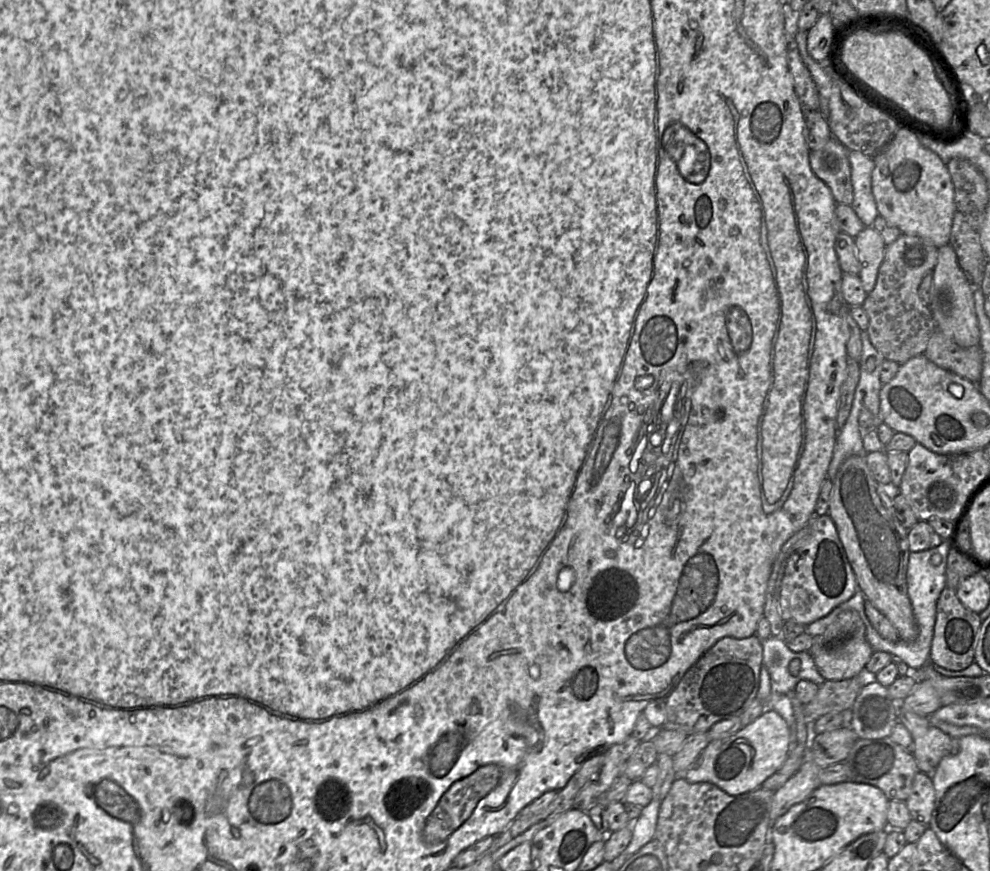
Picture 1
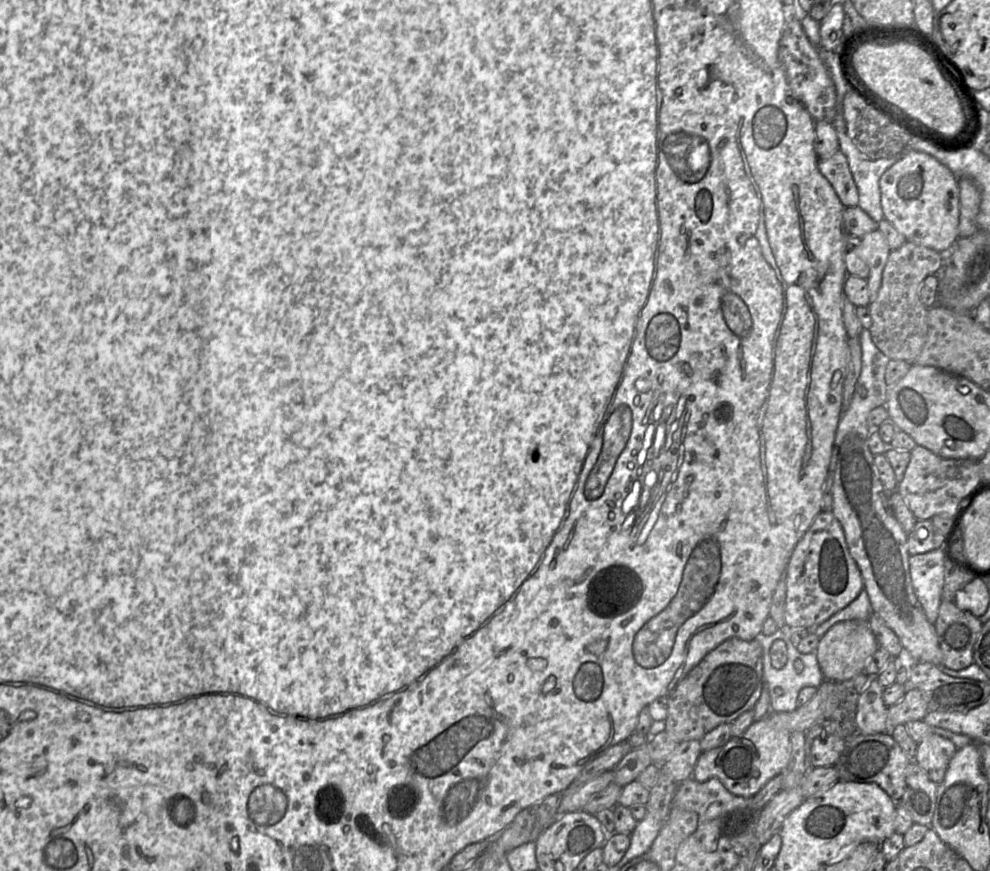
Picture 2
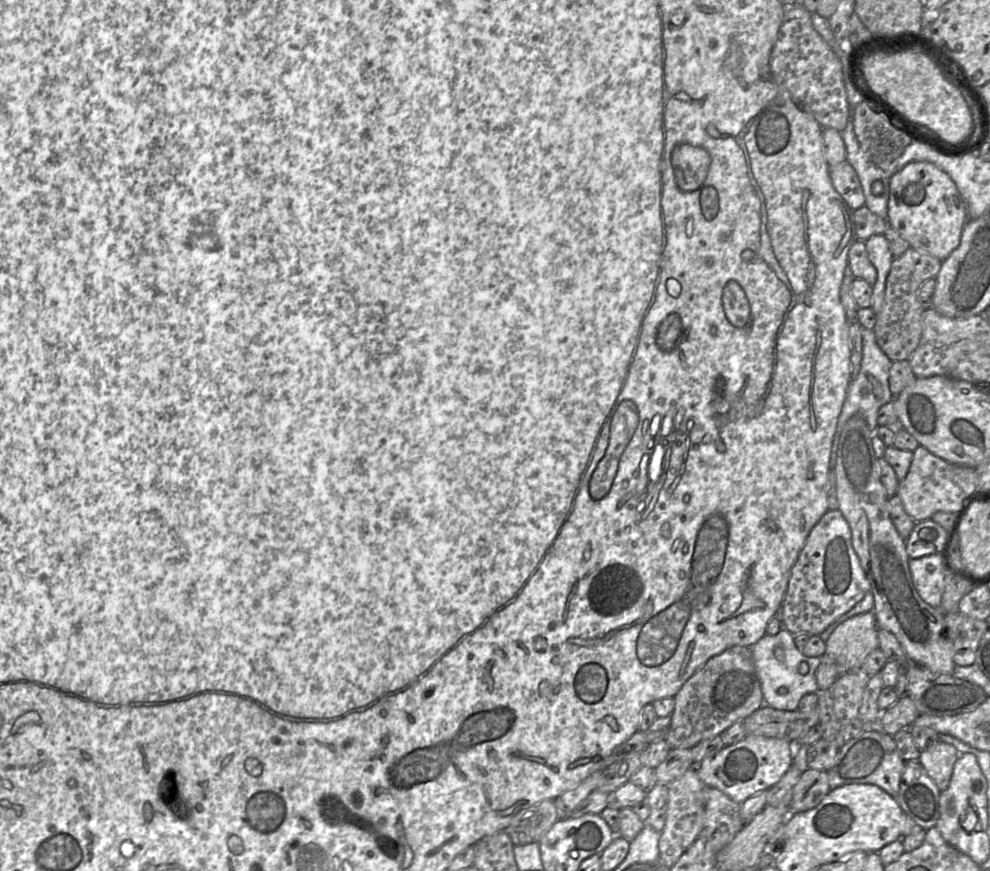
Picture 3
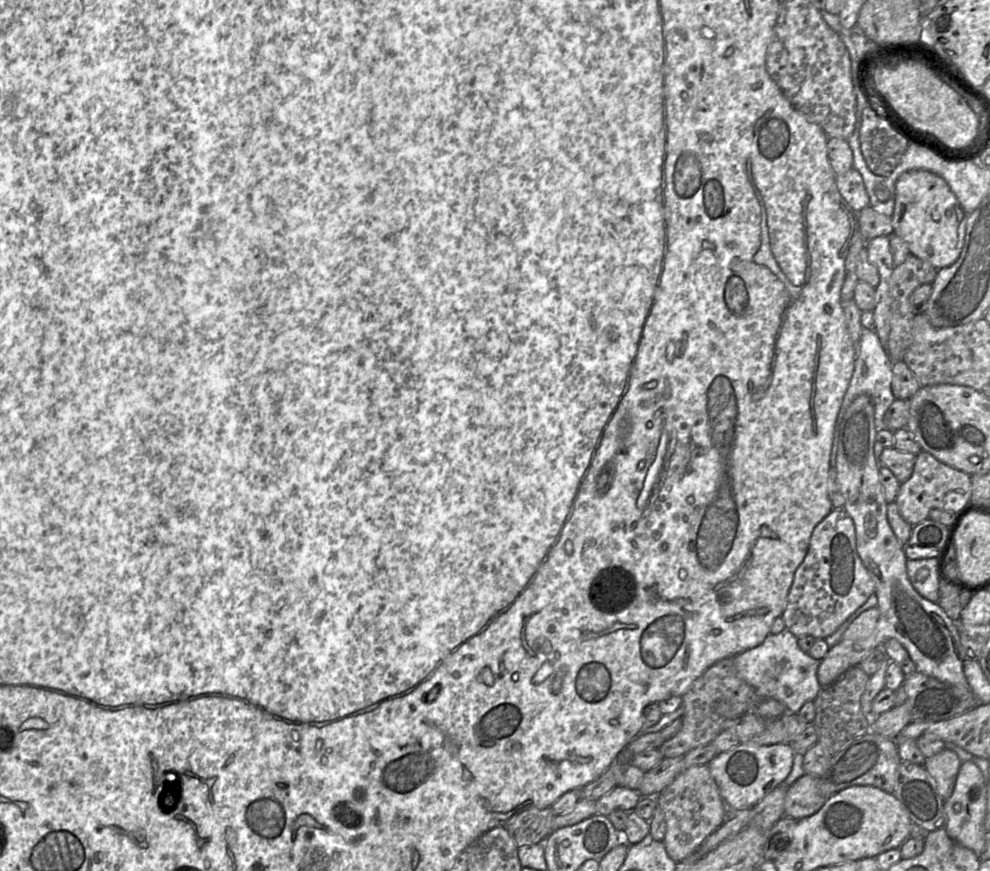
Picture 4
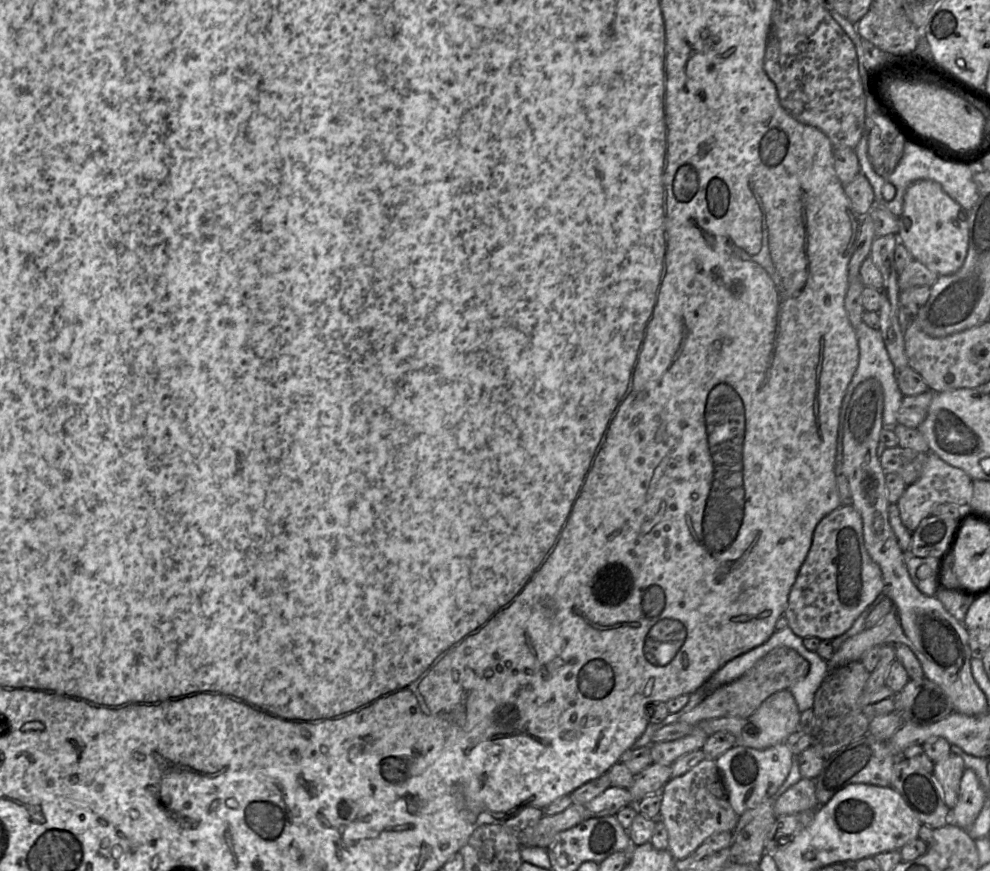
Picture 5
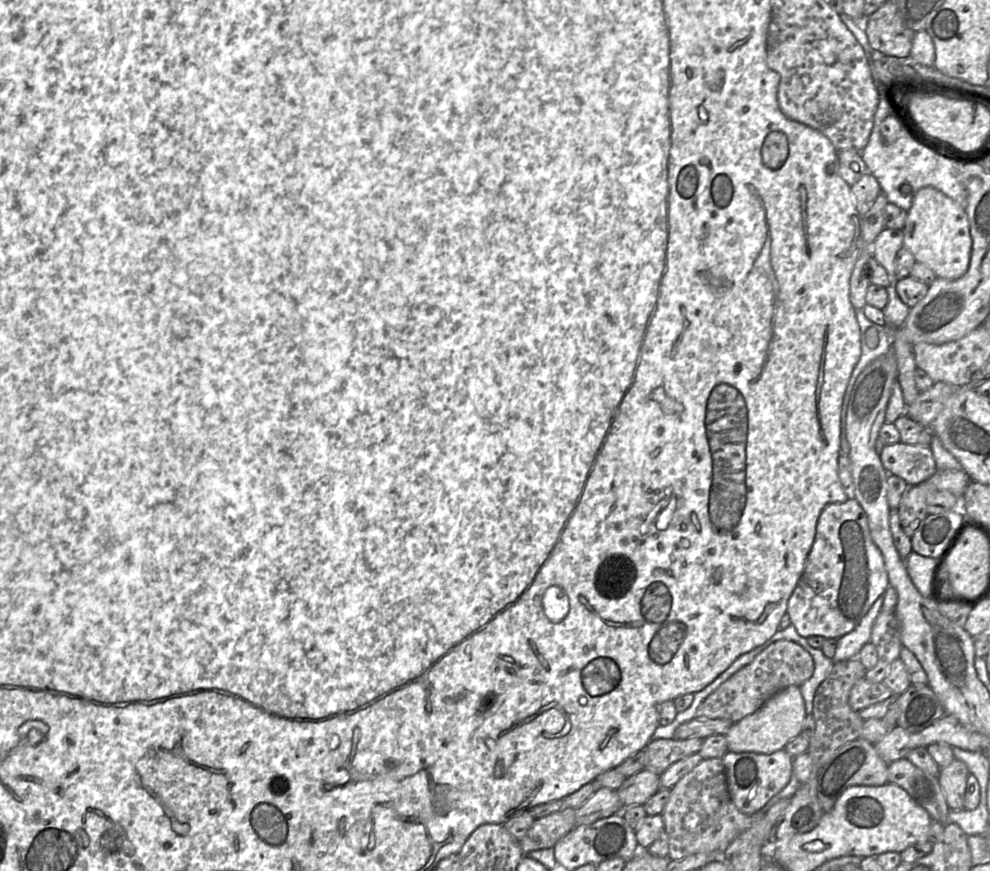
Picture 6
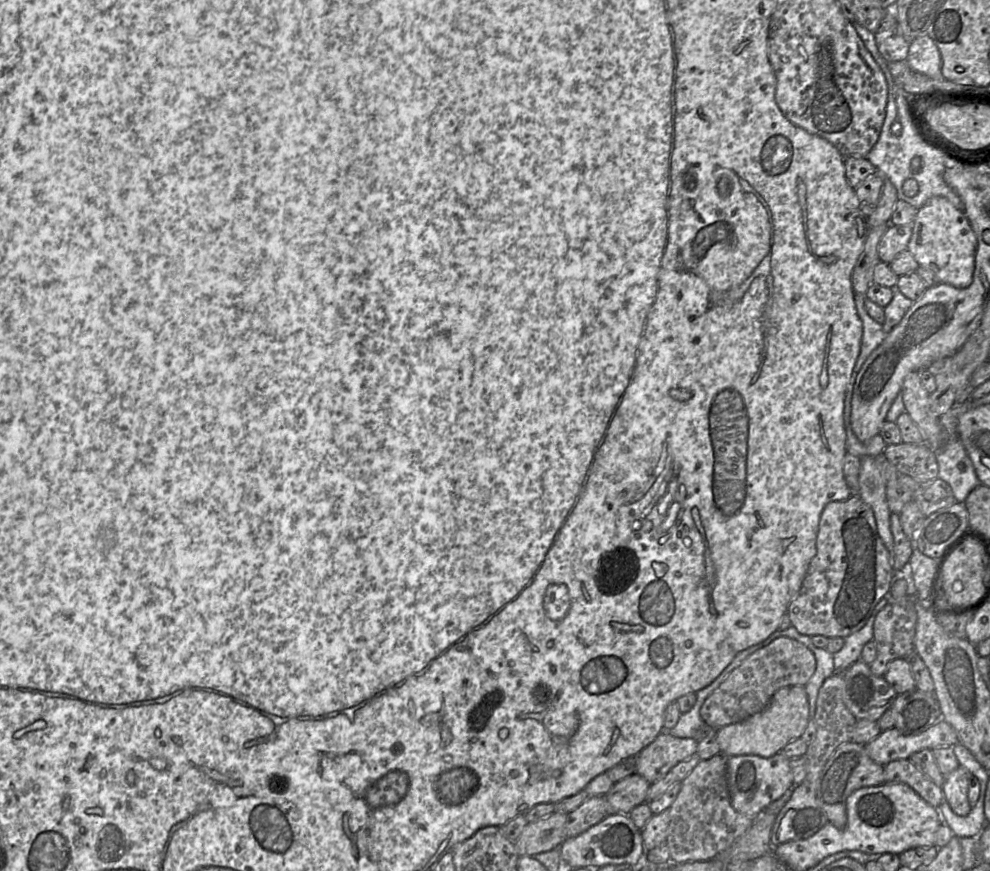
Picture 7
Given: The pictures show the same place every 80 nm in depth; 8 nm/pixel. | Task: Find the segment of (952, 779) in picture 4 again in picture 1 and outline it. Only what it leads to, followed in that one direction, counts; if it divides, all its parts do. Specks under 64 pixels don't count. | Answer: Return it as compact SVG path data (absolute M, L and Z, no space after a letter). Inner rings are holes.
M930 725L926 732L913 738L912 754L919 771L932 776L941 759L951 753L957 753L956 740L939 728Z

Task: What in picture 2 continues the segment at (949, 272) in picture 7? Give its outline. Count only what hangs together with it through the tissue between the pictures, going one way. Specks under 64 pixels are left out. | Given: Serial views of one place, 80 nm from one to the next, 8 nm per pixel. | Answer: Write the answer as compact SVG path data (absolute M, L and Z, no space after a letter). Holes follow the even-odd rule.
M906 150L880 177L881 206L887 219L907 241L947 254L959 238L958 178L933 156Z

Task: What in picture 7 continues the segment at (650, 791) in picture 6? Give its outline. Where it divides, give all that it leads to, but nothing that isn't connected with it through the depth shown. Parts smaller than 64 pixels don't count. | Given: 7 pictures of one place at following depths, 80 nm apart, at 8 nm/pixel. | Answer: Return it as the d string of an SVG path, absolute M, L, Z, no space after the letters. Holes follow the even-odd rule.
M636 773L614 783L604 795L610 806L610 815L629 814L637 805L647 802L649 787L650 783Z

